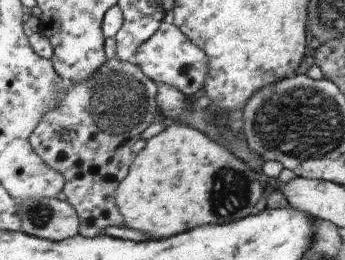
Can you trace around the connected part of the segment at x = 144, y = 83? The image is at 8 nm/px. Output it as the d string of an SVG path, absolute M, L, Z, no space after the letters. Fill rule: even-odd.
M120 58L108 60L108 63L104 65L104 69L100 71L94 79L91 79L88 83L73 83L72 87L68 87L68 89L60 95L58 107L52 107L52 109L44 115L40 127L38 127L36 133L32 135L32 143L35 144L36 151L38 151L40 155L56 169L56 171L60 171L67 179L67 187L64 192L68 201L70 201L80 213L82 219L82 235L93 238L104 236L103 231L104 229L108 229L108 227L126 227L126 225L124 225L124 213L120 211L120 205L118 204L117 191L120 189L120 186L123 185L123 181L128 177L128 174L131 173L131 167L136 156L134 151L132 151L132 147L142 139L144 131L156 122L159 119L159 116L162 117L160 113L159 91L159 83L156 83L156 81L153 80L138 63L124 63L124 60L121 60Z

